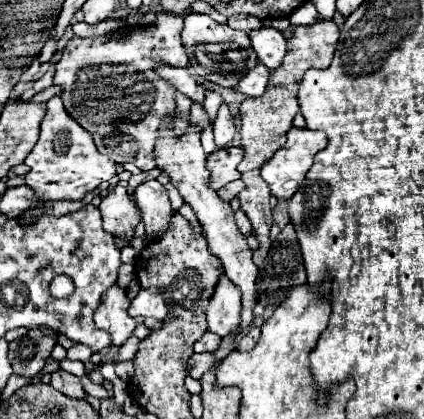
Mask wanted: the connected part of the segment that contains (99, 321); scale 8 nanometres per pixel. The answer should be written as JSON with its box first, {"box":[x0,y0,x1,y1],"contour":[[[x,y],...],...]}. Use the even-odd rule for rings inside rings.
{"box":[94,285,138,345],"contour":[[[112,285],[104,291],[100,305],[94,311],[96,327],[108,331],[114,345],[122,345],[138,325],[138,321],[128,315],[128,305],[130,299],[126,297],[126,291],[118,285]]]}

